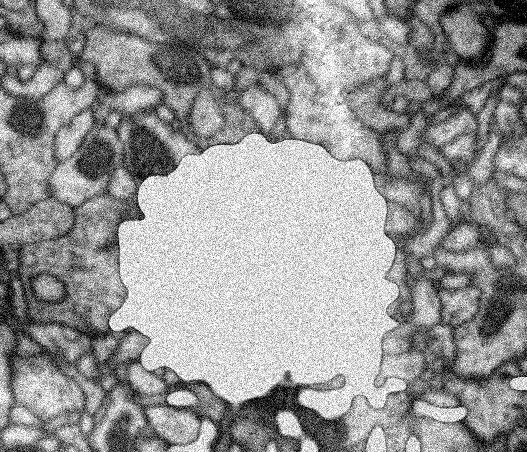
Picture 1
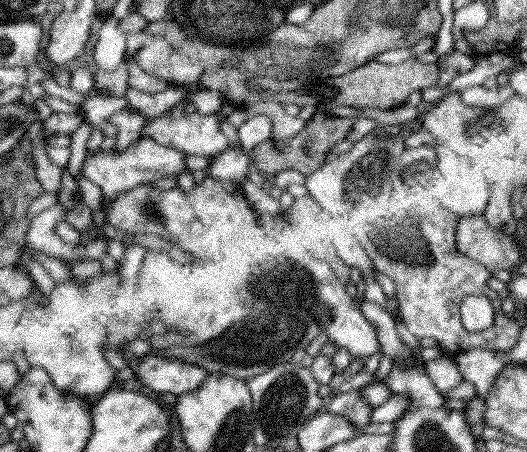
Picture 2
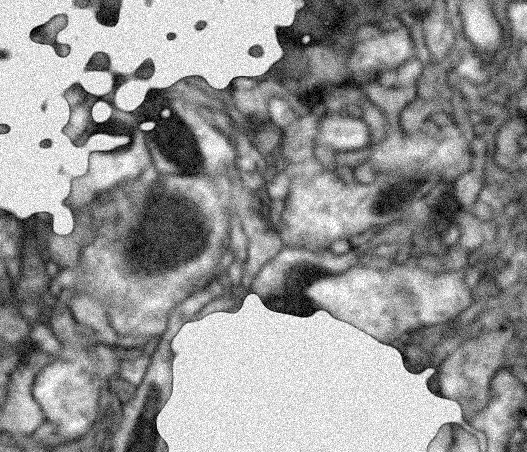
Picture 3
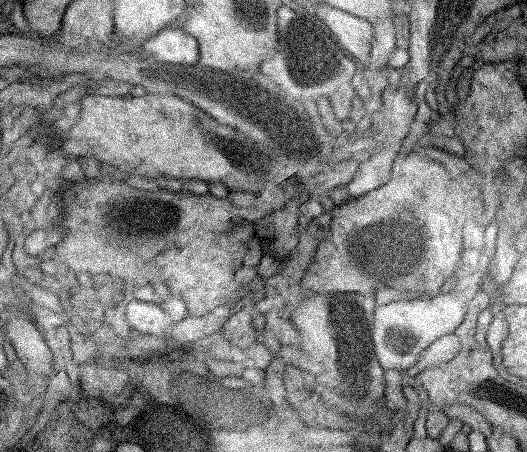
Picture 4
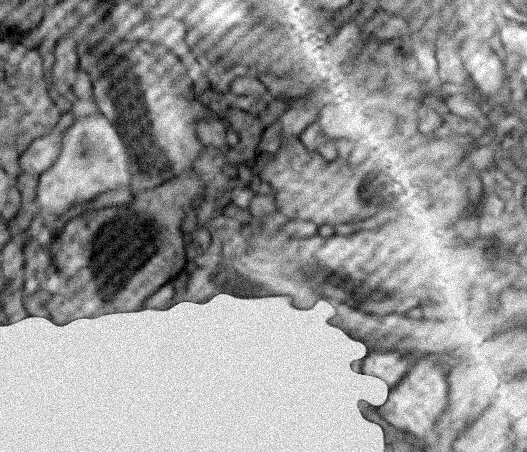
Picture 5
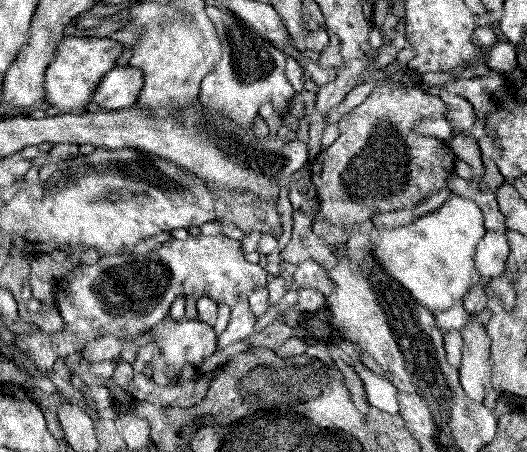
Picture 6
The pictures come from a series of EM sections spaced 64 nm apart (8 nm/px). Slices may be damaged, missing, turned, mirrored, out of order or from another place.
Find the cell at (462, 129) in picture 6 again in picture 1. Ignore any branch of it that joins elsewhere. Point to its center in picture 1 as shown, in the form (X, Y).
(40, 387)

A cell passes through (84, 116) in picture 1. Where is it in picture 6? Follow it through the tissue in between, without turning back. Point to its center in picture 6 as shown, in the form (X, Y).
(491, 259)

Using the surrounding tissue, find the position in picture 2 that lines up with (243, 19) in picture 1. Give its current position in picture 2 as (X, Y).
(257, 46)

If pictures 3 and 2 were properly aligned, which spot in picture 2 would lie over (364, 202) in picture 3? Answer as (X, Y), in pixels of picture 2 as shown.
(175, 209)

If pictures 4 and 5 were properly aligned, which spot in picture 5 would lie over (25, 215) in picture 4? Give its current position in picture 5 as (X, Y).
(500, 176)

